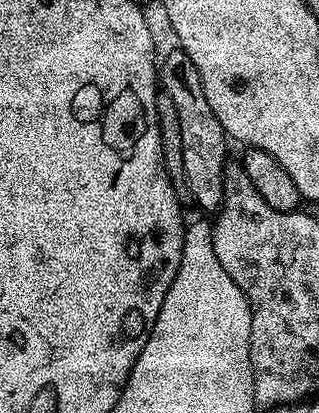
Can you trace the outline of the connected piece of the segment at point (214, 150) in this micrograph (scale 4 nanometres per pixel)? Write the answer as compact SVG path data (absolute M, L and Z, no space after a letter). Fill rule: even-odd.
M177 49L160 59L159 86L167 96L171 96L179 115L179 132L183 135L183 172L189 189L188 197L194 198L203 209L216 212L220 210L223 200L227 135L223 124L219 124L219 116L215 116L215 112L211 112L211 104L207 104L207 92L203 92L203 80L199 80L199 72L195 69L195 64L191 64L191 56L187 56L184 50Z

